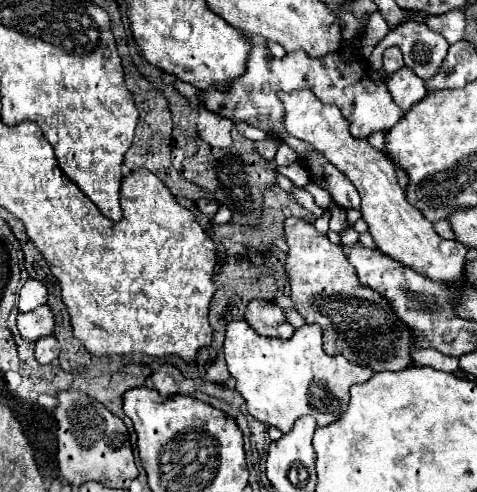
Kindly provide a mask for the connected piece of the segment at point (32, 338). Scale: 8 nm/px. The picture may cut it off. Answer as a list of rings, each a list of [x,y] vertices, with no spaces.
[[[48,304],[38,306],[32,312],[18,314],[18,330],[20,336],[28,342],[36,342],[54,332],[54,314]]]

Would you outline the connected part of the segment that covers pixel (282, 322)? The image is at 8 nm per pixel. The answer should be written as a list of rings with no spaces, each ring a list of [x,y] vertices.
[[[252,300],[246,310],[246,322],[260,334],[270,338],[290,338],[294,326],[286,320],[286,314],[266,300]]]

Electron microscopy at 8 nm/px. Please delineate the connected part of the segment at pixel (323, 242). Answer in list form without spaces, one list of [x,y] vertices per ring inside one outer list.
[[[288,218],[284,222],[292,300],[298,314],[308,324],[320,324],[324,332],[324,352],[340,354],[352,364],[368,366],[374,372],[404,370],[414,366],[412,350],[414,332],[392,312],[392,306],[384,296],[368,286],[362,286],[356,270],[344,256],[344,248],[336,246],[322,236],[312,224],[300,218]]]

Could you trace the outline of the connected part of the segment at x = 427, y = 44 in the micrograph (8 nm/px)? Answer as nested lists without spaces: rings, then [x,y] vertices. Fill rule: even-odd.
[[[404,22],[390,30],[374,48],[368,58],[372,70],[382,68],[382,56],[389,46],[400,46],[406,68],[412,68],[412,72],[416,72],[416,76],[420,76],[424,82],[432,80],[432,76],[440,72],[440,64],[444,62],[448,50],[446,40],[432,32],[426,24]]]

